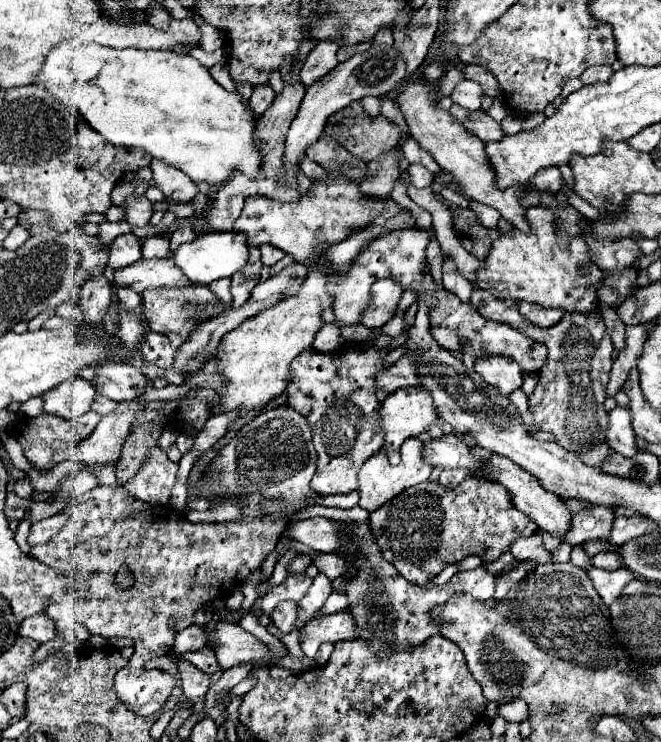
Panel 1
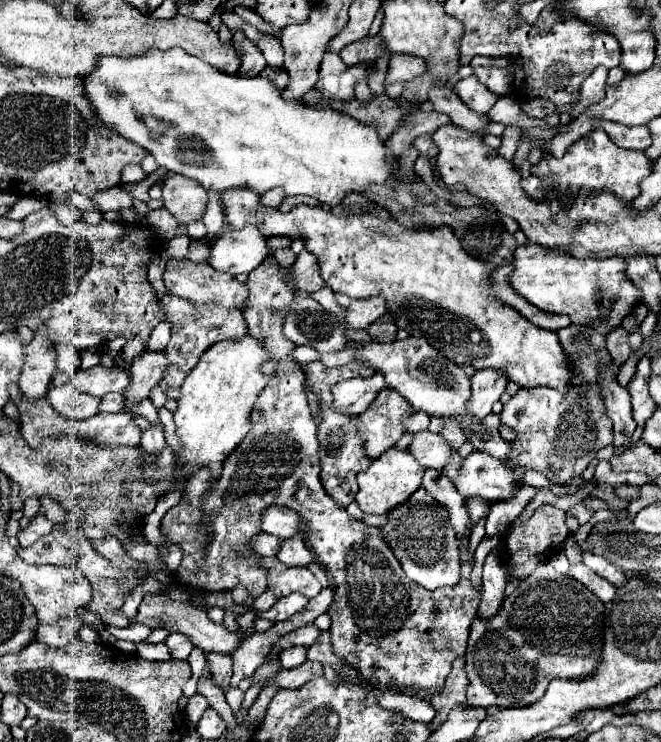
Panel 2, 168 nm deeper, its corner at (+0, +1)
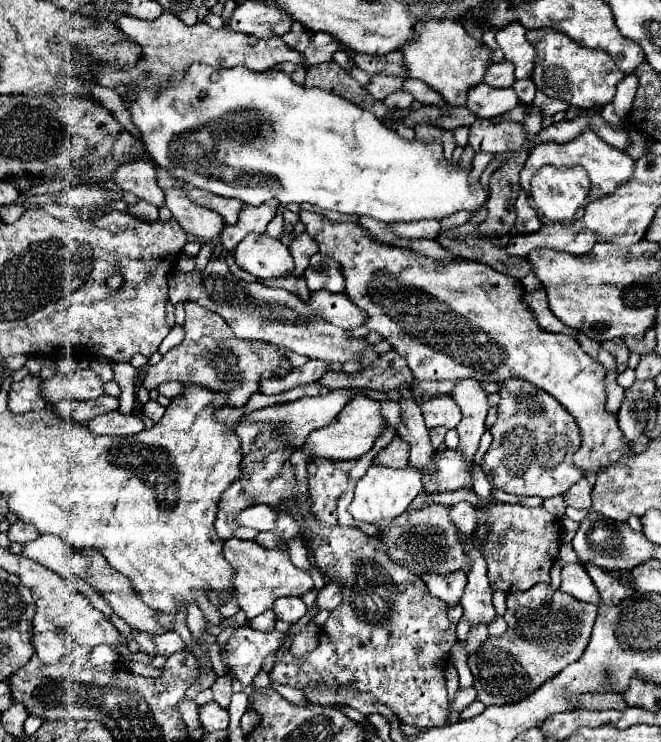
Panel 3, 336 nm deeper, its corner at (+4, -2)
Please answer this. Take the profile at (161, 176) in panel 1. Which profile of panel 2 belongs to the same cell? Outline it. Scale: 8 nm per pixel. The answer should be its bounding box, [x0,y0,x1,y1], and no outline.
[162,174,208,224]

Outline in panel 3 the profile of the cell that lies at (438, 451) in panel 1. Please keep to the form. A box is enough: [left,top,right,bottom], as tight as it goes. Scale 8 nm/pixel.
[372,435,410,469]

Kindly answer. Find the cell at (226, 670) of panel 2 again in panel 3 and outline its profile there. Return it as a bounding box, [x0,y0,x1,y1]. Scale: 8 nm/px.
[212,675,232,709]

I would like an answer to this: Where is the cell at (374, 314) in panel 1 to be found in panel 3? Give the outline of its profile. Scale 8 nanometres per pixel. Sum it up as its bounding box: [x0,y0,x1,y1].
[306,293,366,329]

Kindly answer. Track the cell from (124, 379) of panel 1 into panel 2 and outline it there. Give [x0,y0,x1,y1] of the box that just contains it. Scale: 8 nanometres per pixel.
[72,364,130,398]

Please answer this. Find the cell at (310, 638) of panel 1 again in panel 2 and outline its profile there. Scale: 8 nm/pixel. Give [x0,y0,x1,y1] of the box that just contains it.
[274,624,320,650]

